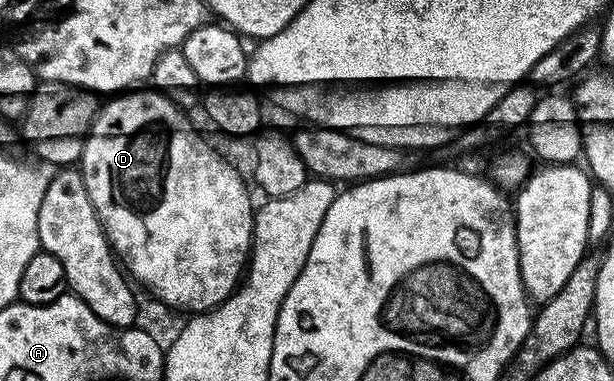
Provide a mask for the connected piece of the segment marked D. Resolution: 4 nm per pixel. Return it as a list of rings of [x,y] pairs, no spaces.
[[[131,89],[126,93],[116,94],[100,106],[99,113],[95,117],[95,124],[91,126],[91,133],[83,145],[81,170],[85,189],[89,189],[89,201],[93,201],[93,209],[97,209],[97,217],[111,243],[111,250],[115,252],[118,262],[126,268],[130,278],[136,284],[144,283],[142,286],[148,292],[153,293],[156,299],[167,303],[168,306],[178,309],[180,312],[210,311],[211,308],[218,307],[220,303],[225,302],[240,286],[241,276],[249,262],[251,241],[255,230],[255,216],[253,206],[251,207],[251,195],[247,192],[248,184],[237,173],[237,169],[233,169],[233,165],[229,165],[229,161],[225,161],[219,156],[218,150],[212,144],[210,147],[199,136],[202,135],[200,128],[191,122],[188,112],[184,108],[162,95],[160,91],[143,90],[147,89]]]

